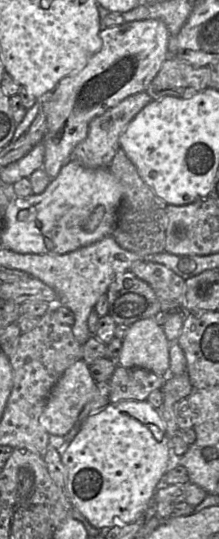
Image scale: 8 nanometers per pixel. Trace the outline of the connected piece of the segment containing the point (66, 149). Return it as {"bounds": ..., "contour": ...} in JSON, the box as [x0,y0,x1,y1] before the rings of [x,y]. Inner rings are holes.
{"bounds":[37,20,170,180],"contour":[[[160,20],[125,22],[100,30],[99,37],[102,48],[98,53],[77,73],[61,79],[50,94],[37,98],[47,116],[42,139],[45,150],[42,169],[51,180],[70,160],[73,149],[86,138],[91,121],[125,98],[144,92],[169,57],[170,36],[167,26]]]}

